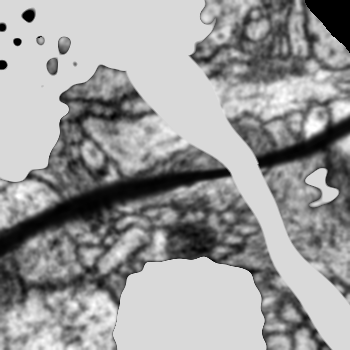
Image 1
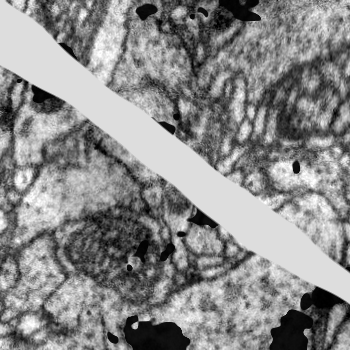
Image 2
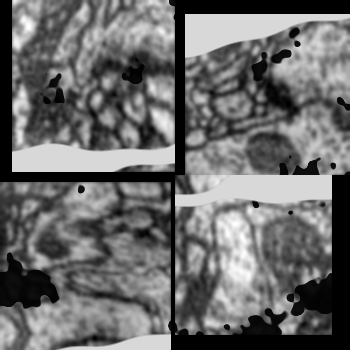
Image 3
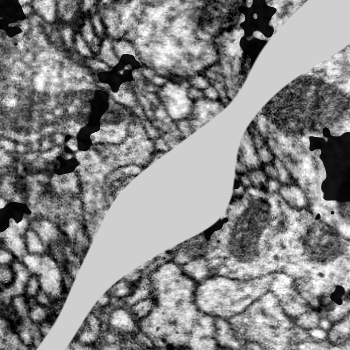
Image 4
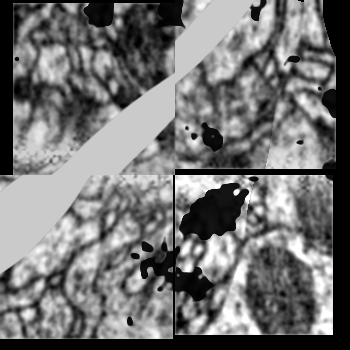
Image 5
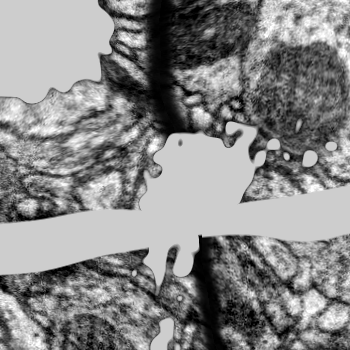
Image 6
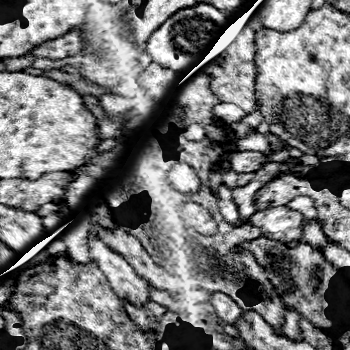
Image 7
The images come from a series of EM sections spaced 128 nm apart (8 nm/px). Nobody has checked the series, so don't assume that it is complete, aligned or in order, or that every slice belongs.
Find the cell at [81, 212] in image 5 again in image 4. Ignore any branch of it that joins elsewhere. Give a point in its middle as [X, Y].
[143, 307]

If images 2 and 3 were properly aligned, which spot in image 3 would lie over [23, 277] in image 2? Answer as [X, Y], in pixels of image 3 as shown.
[223, 292]

